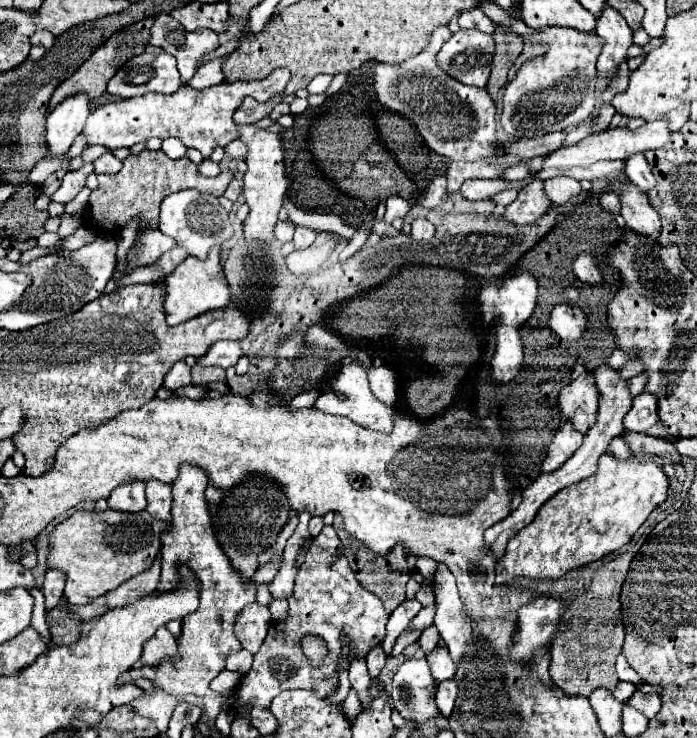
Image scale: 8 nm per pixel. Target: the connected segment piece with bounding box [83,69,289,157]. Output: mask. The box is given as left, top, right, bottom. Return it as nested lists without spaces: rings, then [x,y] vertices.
[[[275,69],[269,77],[261,81],[235,81],[235,83],[219,83],[207,89],[191,89],[183,85],[177,93],[161,95],[161,93],[145,93],[133,99],[121,99],[115,103],[107,103],[97,107],[83,129],[89,145],[107,145],[111,151],[117,147],[133,147],[135,143],[145,143],[151,137],[167,139],[177,137],[185,147],[199,149],[203,157],[209,157],[215,147],[225,149],[231,141],[239,139],[237,123],[233,121],[233,113],[243,103],[243,97],[251,95],[257,101],[269,101],[271,97],[283,93],[289,81],[287,69]]]

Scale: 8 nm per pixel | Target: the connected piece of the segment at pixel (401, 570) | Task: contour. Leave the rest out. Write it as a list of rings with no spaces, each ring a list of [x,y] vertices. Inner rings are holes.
[[[335,515],[333,527],[335,527],[335,531],[337,531],[337,535],[339,535],[341,543],[343,543],[343,553],[345,553],[345,557],[347,557],[347,561],[349,561],[349,567],[355,571],[357,581],[359,581],[367,591],[371,591],[375,597],[379,597],[379,599],[383,601],[383,607],[385,607],[387,615],[391,615],[391,613],[407,599],[407,597],[405,597],[405,585],[407,585],[407,581],[409,581],[409,577],[411,577],[411,571],[409,571],[409,563],[407,563],[407,559],[405,559],[403,549],[397,545],[387,557],[381,557],[381,555],[375,555],[373,551],[369,551],[367,547],[363,547],[355,537],[347,535],[347,531],[345,531],[345,527],[343,527],[341,515]]]

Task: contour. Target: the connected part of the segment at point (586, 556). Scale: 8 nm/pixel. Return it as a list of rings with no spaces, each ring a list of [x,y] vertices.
[[[603,455],[595,475],[553,495],[535,519],[509,541],[505,555],[497,561],[495,583],[511,585],[517,577],[559,579],[573,569],[599,561],[627,545],[649,513],[665,499],[667,477],[653,457],[617,461]]]

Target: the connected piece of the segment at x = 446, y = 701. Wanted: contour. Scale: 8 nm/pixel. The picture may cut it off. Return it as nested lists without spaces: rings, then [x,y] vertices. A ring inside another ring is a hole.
[[[441,681],[437,685],[437,695],[435,695],[435,703],[439,707],[439,711],[443,715],[451,715],[453,711],[453,703],[455,703],[455,697],[457,697],[457,685],[455,681]]]

